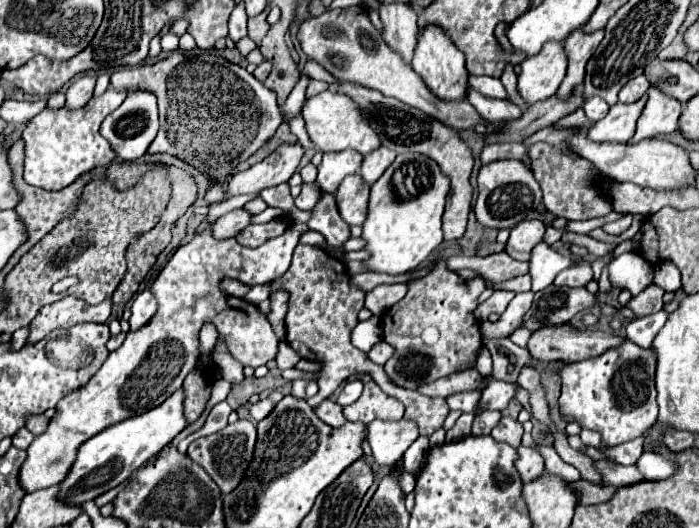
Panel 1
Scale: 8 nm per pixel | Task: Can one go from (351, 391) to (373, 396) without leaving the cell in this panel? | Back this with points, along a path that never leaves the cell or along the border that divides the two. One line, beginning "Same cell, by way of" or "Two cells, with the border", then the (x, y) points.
Two cells, with the border (343, 409), (346, 406), (349, 406), (350, 404), (356, 402), (356, 400), (358, 400), (363, 390), (363, 384)

